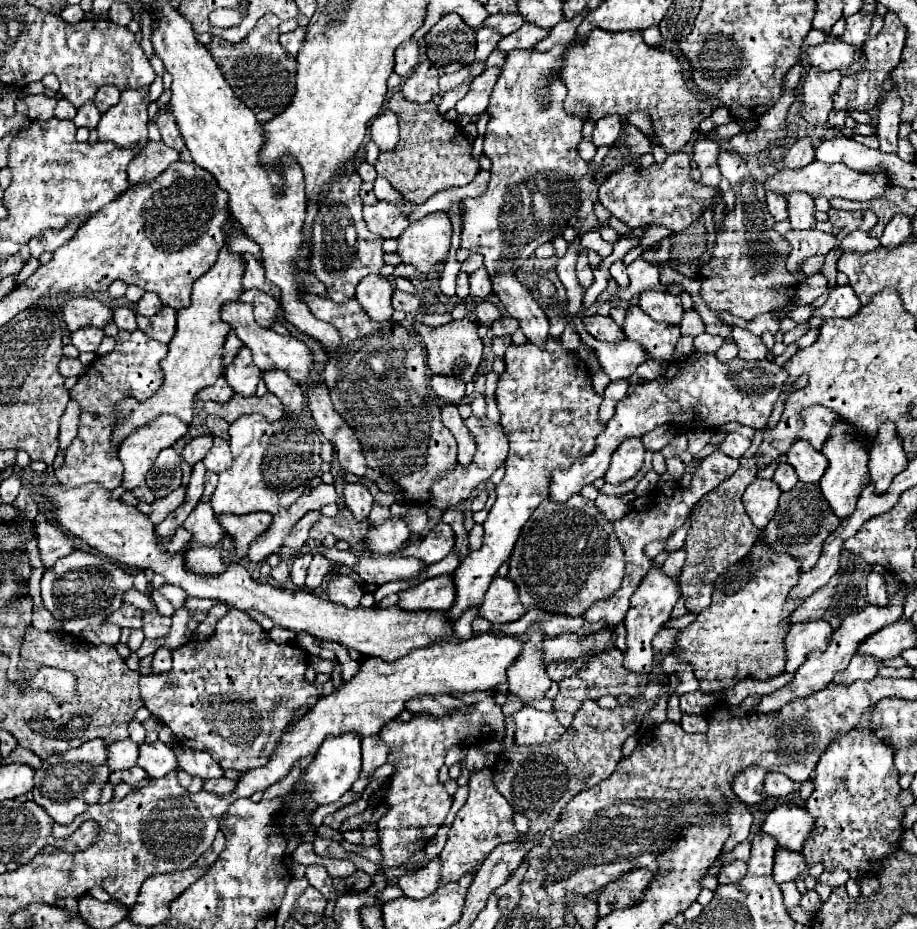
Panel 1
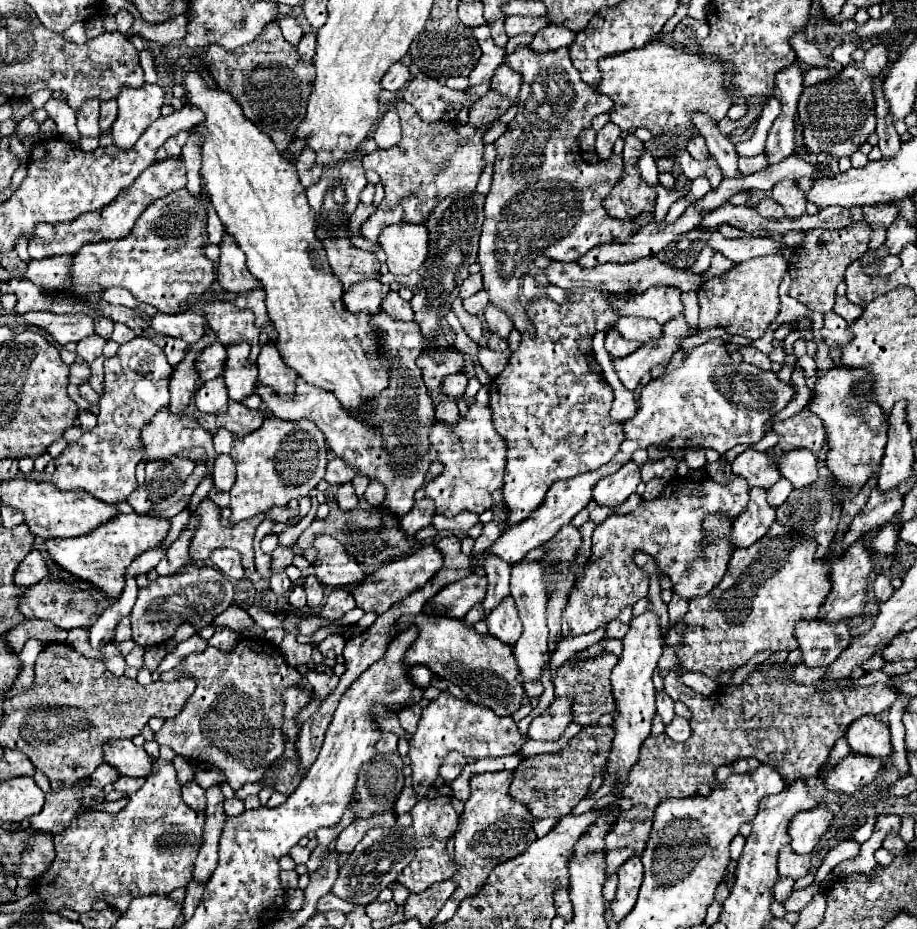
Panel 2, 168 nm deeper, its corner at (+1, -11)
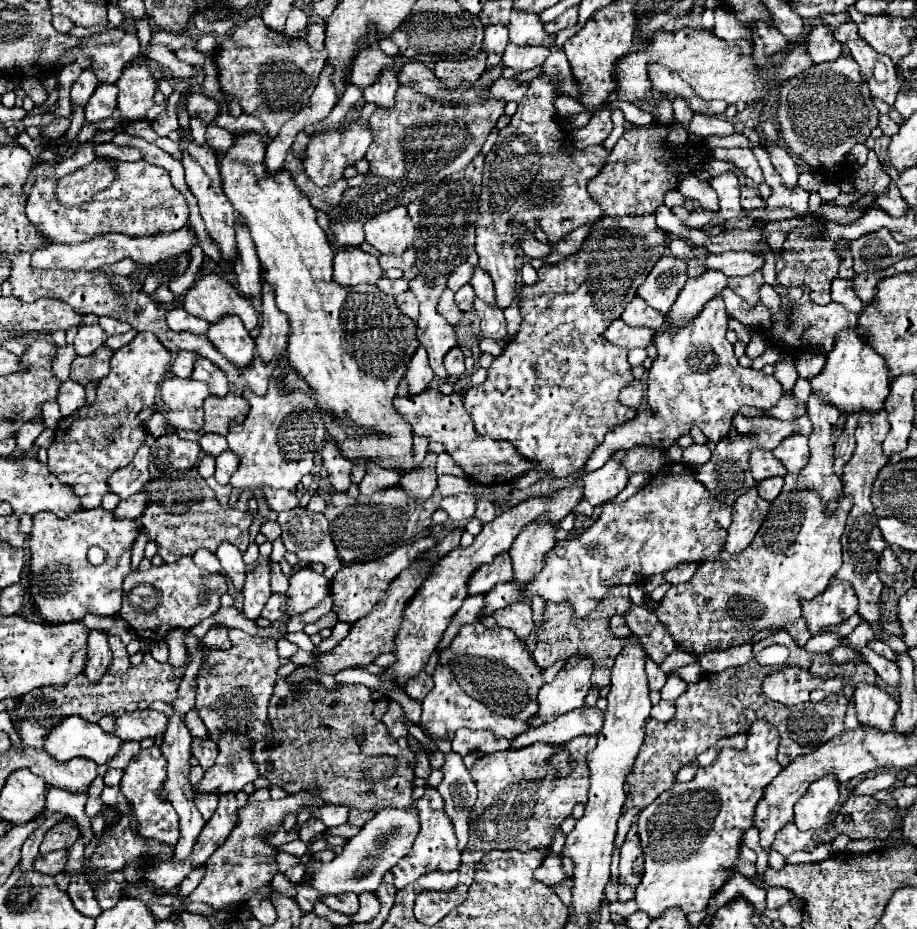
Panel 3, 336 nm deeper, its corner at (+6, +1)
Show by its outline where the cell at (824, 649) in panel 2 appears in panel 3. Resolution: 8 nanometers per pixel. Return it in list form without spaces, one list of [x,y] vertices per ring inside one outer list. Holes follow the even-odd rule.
[[[832,580],[814,600],[802,600],[802,618],[812,636],[844,622],[858,612],[858,598],[848,582]]]

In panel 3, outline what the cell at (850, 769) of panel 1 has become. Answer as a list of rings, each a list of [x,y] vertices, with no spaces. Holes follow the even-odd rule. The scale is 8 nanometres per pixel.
[[[858,684],[854,692],[854,706],[862,728],[876,728],[880,732],[890,732],[894,728],[898,702],[878,686]]]

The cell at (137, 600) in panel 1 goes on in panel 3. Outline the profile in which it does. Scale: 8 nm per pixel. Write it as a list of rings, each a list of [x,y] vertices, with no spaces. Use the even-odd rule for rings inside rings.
[[[90,630],[88,644],[86,644],[86,676],[88,680],[96,682],[106,672],[106,666],[110,664],[112,654],[108,648],[108,634],[102,630]]]

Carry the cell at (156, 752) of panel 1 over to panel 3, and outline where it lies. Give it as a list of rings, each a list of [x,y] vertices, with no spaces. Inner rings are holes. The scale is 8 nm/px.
[[[70,716],[52,730],[44,748],[60,762],[84,756],[96,764],[106,764],[120,752],[122,740],[104,732],[98,724],[90,724],[80,716]]]

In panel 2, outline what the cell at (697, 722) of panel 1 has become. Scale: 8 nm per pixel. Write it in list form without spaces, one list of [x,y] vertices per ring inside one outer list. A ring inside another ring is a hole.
[[[675,716],[669,724],[667,724],[667,728],[665,728],[665,734],[671,738],[671,740],[687,740],[689,736],[691,736],[691,726],[689,726],[689,720],[687,718],[683,718],[683,716]]]

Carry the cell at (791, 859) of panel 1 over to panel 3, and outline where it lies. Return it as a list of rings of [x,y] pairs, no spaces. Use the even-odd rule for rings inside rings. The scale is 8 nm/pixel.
[[[788,824],[786,828],[782,828],[782,830],[778,832],[778,836],[774,838],[772,848],[774,848],[776,852],[780,852],[782,856],[790,856],[792,852],[806,850],[806,848],[812,844],[812,836],[814,836],[812,830],[800,832],[794,824]]]

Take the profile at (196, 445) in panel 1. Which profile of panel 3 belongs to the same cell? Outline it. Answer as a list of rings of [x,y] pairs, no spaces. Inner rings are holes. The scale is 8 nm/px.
[[[138,492],[126,500],[122,500],[118,504],[118,508],[114,510],[116,518],[140,518],[142,516],[142,508],[146,508],[146,492]]]

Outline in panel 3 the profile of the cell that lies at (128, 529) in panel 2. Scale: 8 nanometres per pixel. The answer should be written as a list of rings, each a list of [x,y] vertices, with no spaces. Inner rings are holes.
[[[90,508],[80,510],[68,518],[58,518],[52,512],[40,512],[34,518],[34,528],[30,532],[30,594],[36,604],[36,614],[40,620],[50,624],[62,622],[76,622],[82,620],[86,614],[100,614],[100,616],[114,616],[120,612],[122,602],[122,580],[132,570],[130,568],[130,552],[132,546],[142,530],[138,520],[114,520],[114,514],[104,508]],[[90,546],[100,546],[106,552],[106,560],[100,566],[92,566],[86,558]]]

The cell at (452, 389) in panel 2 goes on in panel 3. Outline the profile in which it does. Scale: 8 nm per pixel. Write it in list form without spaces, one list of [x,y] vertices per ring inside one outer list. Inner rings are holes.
[[[454,346],[446,356],[444,356],[444,368],[448,370],[450,378],[460,378],[464,374],[464,354],[458,346]]]

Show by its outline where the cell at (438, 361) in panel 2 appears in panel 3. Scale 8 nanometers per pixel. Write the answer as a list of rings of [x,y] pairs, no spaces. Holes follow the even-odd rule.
[[[420,346],[418,352],[414,352],[414,356],[410,358],[410,364],[406,368],[406,382],[408,382],[410,394],[422,392],[430,384],[432,378],[434,378],[434,374],[432,374],[430,364],[428,364],[428,354]]]

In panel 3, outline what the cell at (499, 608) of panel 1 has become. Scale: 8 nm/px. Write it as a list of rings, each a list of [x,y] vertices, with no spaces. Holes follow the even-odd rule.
[[[522,600],[518,604],[510,604],[492,614],[496,624],[502,628],[512,630],[518,638],[526,638],[532,630],[532,610],[530,600]]]

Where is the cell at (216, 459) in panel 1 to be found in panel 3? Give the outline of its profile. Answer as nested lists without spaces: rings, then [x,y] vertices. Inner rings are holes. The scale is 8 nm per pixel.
[[[230,450],[222,452],[216,456],[216,480],[218,484],[228,484],[228,480],[232,478],[232,472],[238,468],[238,456]]]

